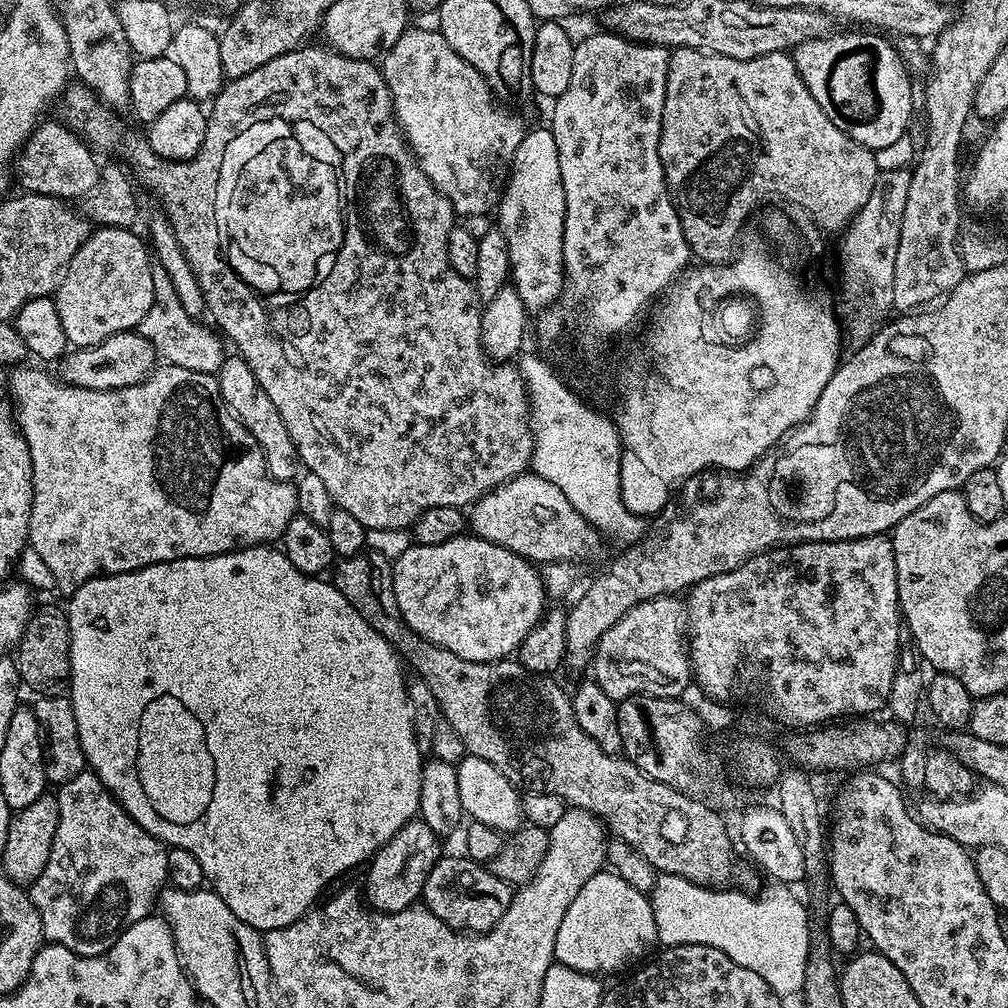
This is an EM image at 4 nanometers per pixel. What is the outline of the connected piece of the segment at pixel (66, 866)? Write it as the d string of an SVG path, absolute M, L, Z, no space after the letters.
M90 770L78 774L78 778L70 778L70 782L59 785L54 795L58 802L58 830L54 830L54 846L50 846L50 862L46 862L46 870L42 870L40 877L30 885L32 904L40 915L45 941L66 946L66 950L70 950L76 956L103 956L126 929L134 926L134 922L149 916L157 907L160 894L168 884L168 848L163 840L154 838L146 830L142 830L142 826L138 826L138 822L134 822L134 818L126 814L126 810L113 798L108 787Z

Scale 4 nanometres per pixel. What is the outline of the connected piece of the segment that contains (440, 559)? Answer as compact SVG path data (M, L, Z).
M475 534L455 536L450 542L442 542L442 546L413 543L394 561L392 577L394 598L408 629L424 640L450 650L450 654L458 654L458 658L474 662L511 657L526 634L536 629L546 611L545 584L537 565Z

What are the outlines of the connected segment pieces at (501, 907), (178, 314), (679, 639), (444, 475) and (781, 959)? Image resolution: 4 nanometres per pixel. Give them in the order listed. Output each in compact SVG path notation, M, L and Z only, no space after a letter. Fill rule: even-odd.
M446 854L436 860L421 892L423 905L454 929L473 934L488 932L509 908L513 889L496 875L490 874L483 863L460 856Z
M153 267L152 277L154 278L154 302L146 312L146 318L142 318L138 329L140 336L146 338L150 346L154 346L157 357L164 364L182 366L182 370L219 373L226 359L225 341L211 327L208 329L206 325L200 324L204 322L197 317L186 314L186 306L182 306L178 294L174 294L174 286L164 268Z
M679 595L650 598L622 614L596 647L590 665L595 680L617 702L631 696L666 696L680 698L693 679L692 661L688 659L686 629L688 609Z
M301 46L292 52L284 53L244 77L229 79L221 88L220 95L211 101L206 138L202 142L198 154L191 160L167 160L154 154L148 137L143 131L135 132L134 129L127 128L116 117L119 115L104 104L91 88L87 88L81 82L69 83L68 87L64 89L62 93L64 116L62 115L62 120L77 136L87 140L97 153L117 152L120 156L124 155L132 166L131 175L136 180L137 178L140 179L160 199L160 204L164 207L165 212L163 215L178 238L178 246L182 246L182 250L186 254L186 262L190 262L190 268L194 270L194 276L198 278L198 286L202 286L207 315L209 317L212 315L216 319L217 325L215 324L215 327L229 341L232 339L236 343L235 351L243 356L244 361L254 370L262 390L266 390L270 402L274 402L274 410L278 410L278 414L282 414L282 422L298 450L301 465L307 471L318 474L319 480L324 483L326 490L330 493L333 505L354 514L354 518L358 518L358 522L362 522L364 528L373 528L374 530L403 528L408 530L426 510L434 510L440 506L467 509L476 501L481 500L485 492L491 492L499 484L510 482L516 476L523 476L529 471L532 463L532 421L528 419L528 391L519 367L515 363L493 363L489 360L487 353L484 352L480 295L477 294L475 283L472 280L463 280L458 274L458 270L454 270L454 266L450 266L450 250L448 249L450 230L457 223L458 217L452 211L452 204L448 201L448 197L442 195L432 185L430 178L426 178L422 166L413 156L408 141L405 140L404 133L400 130L400 124L396 121L396 115L392 112L392 95L384 81L383 71L373 61L343 56L328 46L323 46L324 48L308 47ZM244 128L248 128L246 132L250 132L248 144L266 142L268 146L264 148L260 160L256 160L256 162L252 160L244 168L244 172L248 172L248 174L242 172L234 200L218 200L218 177L214 166L220 166L224 146L236 134L240 134ZM218 202L236 202L238 208L242 208L242 210L238 210L238 224L240 224L238 226L238 240L242 242L242 246L246 246L246 250L250 250L250 254L236 254L236 260L270 260L274 266L280 266L284 270L288 268L288 260L294 262L296 252L300 252L300 248L308 246L308 234L302 232L306 226L322 226L324 220L336 222L340 216L340 242L338 242L336 252L334 252L334 264L328 264L320 270L314 270L314 280L310 280L308 288L298 290L296 306L292 310L286 310L286 308L282 310L282 336L278 336L276 340L268 334L266 318L264 318L262 310L258 308L258 304L254 302L248 288L244 288L244 284L234 276L234 272L230 272L232 260L226 252L226 236L218 234ZM242 232L272 234L272 236L256 238L256 242L254 242L254 238L250 238L250 236L246 238L246 236L242 236Z
M659 873L656 877L656 882L654 884L653 889L650 893L650 899L652 901L652 909L654 910L654 920L655 920L655 930L656 930L656 936L657 941L663 946L663 947L672 947L674 945L710 945L714 946L715 949L722 950L722 954L726 954L730 958L734 958L734 962L738 962L738 966L746 966L746 970L754 970L754 974L758 974L758 978L764 978L766 980L766 986L770 986L773 988L776 993L781 996L781 998L789 998L788 996L792 996L795 994L803 993L804 990L804 979L806 978L806 962L808 961L808 934L810 931L810 912L809 909L806 907L806 904L803 904L802 901L799 900L798 897L795 896L795 891L789 890L787 887L784 886L771 886L772 888L768 888L765 890L764 893L761 894L761 896L750 896L754 894L749 894L747 891L744 890L727 890L727 889L712 889L712 888L704 888L700 886L699 884L691 883L688 879L684 879L681 876L678 875L666 875L664 873Z

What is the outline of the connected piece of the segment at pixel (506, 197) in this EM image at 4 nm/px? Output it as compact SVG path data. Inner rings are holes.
M529 127L512 159L512 171L508 183L504 185L504 195L500 197L498 227L506 238L510 250L510 284L518 290L522 302L530 310L544 308L561 299L564 290L564 255L562 254L562 234L566 218L566 194L562 190L562 169L558 167L558 146L554 143L551 127Z

